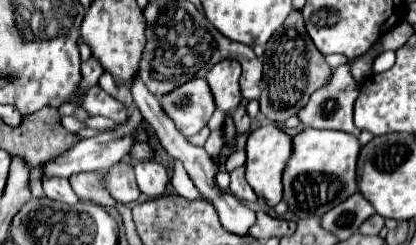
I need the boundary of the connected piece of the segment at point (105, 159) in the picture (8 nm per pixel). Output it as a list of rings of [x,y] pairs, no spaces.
[[[134,108],[131,113],[131,119],[113,129],[113,131],[107,131],[107,133],[101,133],[101,135],[95,135],[91,139],[83,139],[79,141],[77,147],[69,149],[69,153],[65,153],[65,157],[59,157],[57,161],[49,161],[45,163],[45,173],[53,173],[53,177],[71,177],[73,173],[81,173],[81,171],[97,171],[97,169],[109,169],[111,165],[119,163],[131,149],[131,145],[135,143],[133,139],[133,133],[135,133],[135,127],[141,125],[141,113],[138,108]]]

